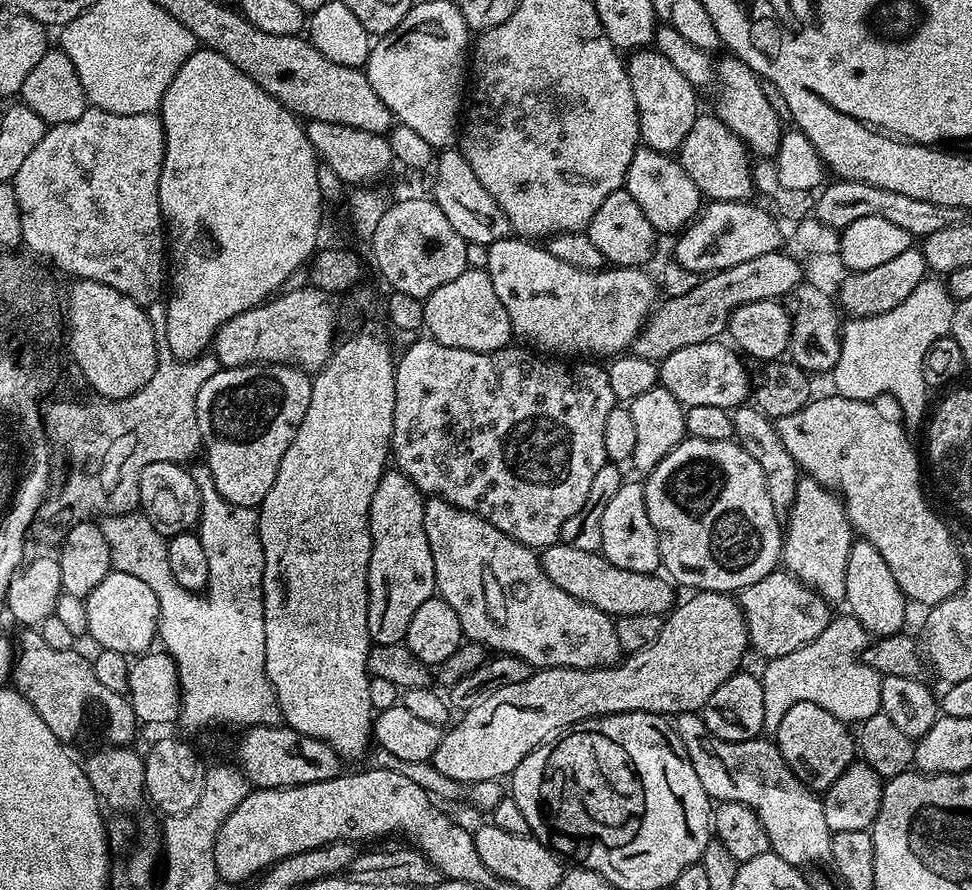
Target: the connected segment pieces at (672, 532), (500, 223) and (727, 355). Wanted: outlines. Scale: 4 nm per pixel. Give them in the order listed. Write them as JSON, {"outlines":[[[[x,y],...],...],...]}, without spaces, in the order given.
{"outlines":[[[[685,438],[678,446],[674,446],[674,450],[670,450],[670,454],[666,454],[666,458],[662,458],[662,462],[658,462],[653,472],[647,473],[643,485],[646,494],[646,514],[650,514],[650,522],[658,534],[663,571],[677,585],[685,584],[686,587],[692,588],[688,590],[736,594],[740,589],[758,582],[758,578],[766,578],[766,574],[777,571],[782,560],[782,520],[774,510],[774,506],[770,506],[770,494],[766,494],[766,478],[762,478],[762,470],[758,467],[758,462],[754,462],[754,458],[750,458],[750,454],[746,454],[746,450],[742,450],[739,444],[732,440]]],[[[453,146],[443,149],[435,157],[434,171],[436,170],[436,185],[430,192],[431,199],[435,200],[438,210],[446,214],[450,226],[462,234],[462,238],[467,240],[469,245],[487,246],[505,239],[512,232],[512,224],[506,218],[502,206],[494,202],[494,198],[478,182],[478,174],[474,174],[470,162],[460,153],[459,147]]],[[[719,339],[698,342],[698,346],[682,346],[682,350],[674,350],[666,359],[659,361],[660,366],[660,383],[659,387],[670,390],[674,398],[684,405],[685,409],[694,406],[722,406],[729,410],[735,410],[749,399],[750,384],[748,388],[748,368],[743,364],[741,353],[735,347],[720,344]]]]}

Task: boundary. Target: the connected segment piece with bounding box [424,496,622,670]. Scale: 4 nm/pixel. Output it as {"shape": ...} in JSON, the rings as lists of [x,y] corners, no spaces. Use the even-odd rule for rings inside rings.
{"shape":[[[432,496],[425,499],[424,525],[426,526],[426,538],[430,542],[430,554],[434,554],[436,592],[439,599],[445,600],[460,615],[461,633],[471,643],[482,644],[485,649],[491,650],[496,654],[507,654],[522,658],[536,670],[542,668],[606,668],[621,659],[622,653],[613,617],[607,616],[602,610],[598,610],[570,594],[566,594],[566,590],[558,590],[558,586],[554,586],[554,582],[550,582],[550,578],[546,578],[546,574],[540,565],[539,555],[533,549],[528,548],[524,544],[519,544],[517,540],[510,538],[506,534],[502,534],[502,530],[498,530],[498,526],[490,526],[490,522],[486,522],[478,514],[462,510],[450,502],[446,502],[440,496]]]}

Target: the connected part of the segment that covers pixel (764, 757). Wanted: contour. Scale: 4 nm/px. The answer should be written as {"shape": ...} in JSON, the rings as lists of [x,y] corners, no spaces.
{"shape":[[[694,712],[679,713],[675,717],[674,727],[682,738],[682,746],[686,746],[686,754],[694,766],[694,774],[698,774],[698,782],[702,782],[702,790],[706,790],[706,794],[713,801],[738,802],[752,808],[758,822],[762,822],[766,830],[769,849],[775,852],[778,858],[797,866],[816,864],[819,860],[831,861],[832,831],[830,826],[826,826],[823,799],[794,775],[771,739],[723,741],[710,732],[703,715]]]}

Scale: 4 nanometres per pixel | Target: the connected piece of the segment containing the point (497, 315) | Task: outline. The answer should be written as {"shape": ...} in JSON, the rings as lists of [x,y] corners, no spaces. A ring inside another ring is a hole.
{"shape":[[[468,267],[465,272],[458,274],[458,278],[446,282],[446,286],[438,286],[438,290],[423,297],[423,302],[427,335],[442,346],[493,352],[513,343],[512,323],[506,314],[506,306],[502,306],[498,293],[494,291],[494,282],[490,282],[483,267]]]}

